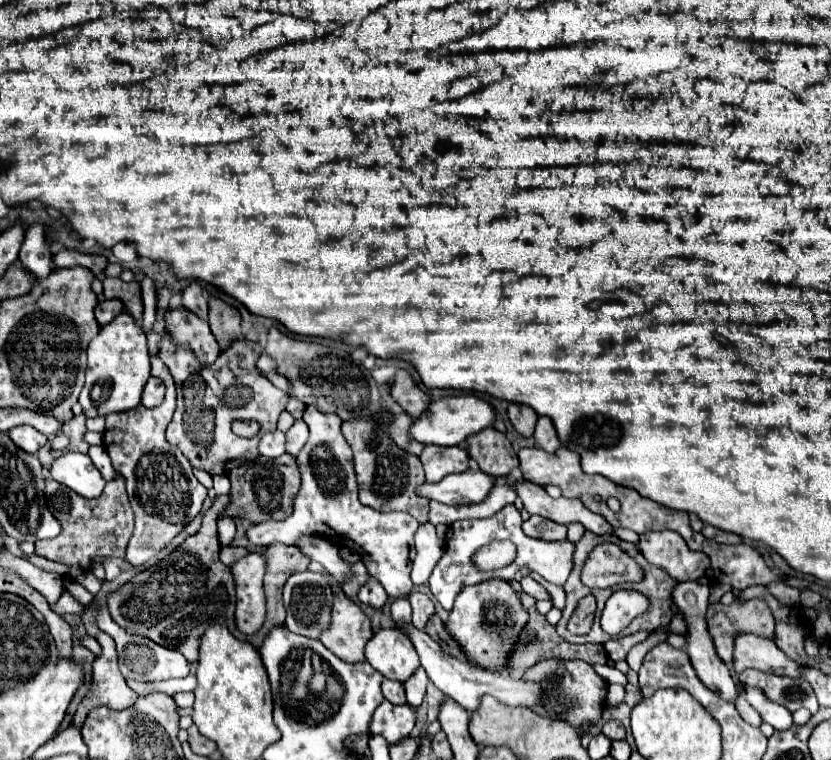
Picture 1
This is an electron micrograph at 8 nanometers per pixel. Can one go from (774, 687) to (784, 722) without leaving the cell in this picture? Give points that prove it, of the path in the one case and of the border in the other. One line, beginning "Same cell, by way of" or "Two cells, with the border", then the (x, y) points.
Two cells, with the border (739, 681), (749, 686), (762, 688), (764, 695), (767, 695), (773, 702), (785, 706), (792, 713)

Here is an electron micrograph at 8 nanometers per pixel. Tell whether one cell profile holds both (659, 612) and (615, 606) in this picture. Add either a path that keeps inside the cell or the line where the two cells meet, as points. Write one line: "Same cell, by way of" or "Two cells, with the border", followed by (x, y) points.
Two cells, with the border (621, 633), (626, 627), (628, 627), (628, 625), (635, 618), (642, 616), (650, 608), (649, 597), (645, 596), (645, 594), (637, 590)

